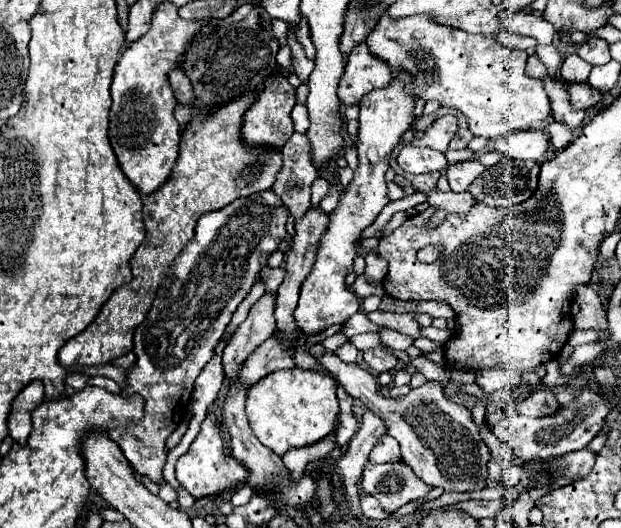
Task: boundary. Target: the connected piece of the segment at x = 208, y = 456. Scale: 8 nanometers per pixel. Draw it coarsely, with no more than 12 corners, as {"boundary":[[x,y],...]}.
{"boundary":[[208,413],[176,463],[196,499],[228,497],[248,469],[226,453],[220,421]]}

